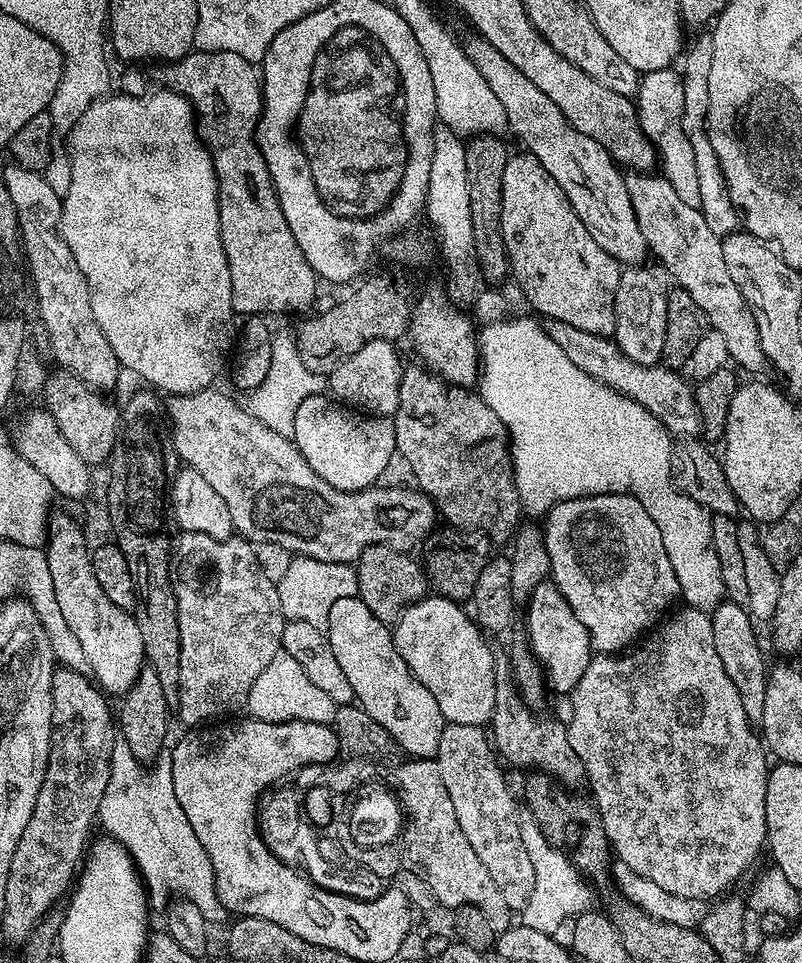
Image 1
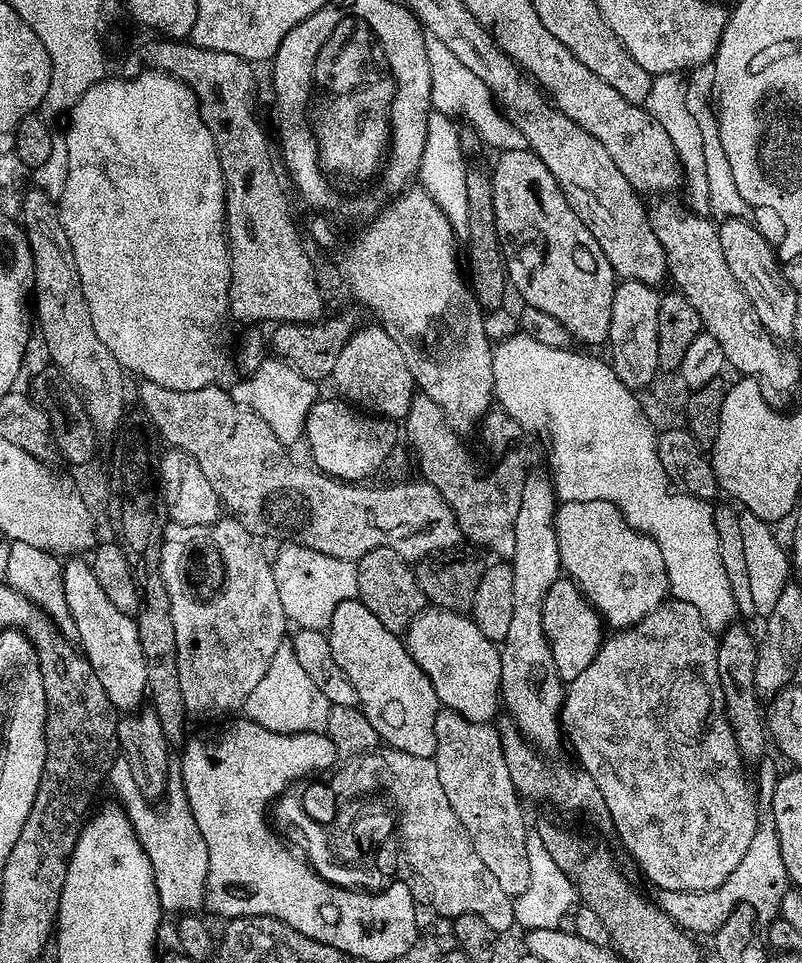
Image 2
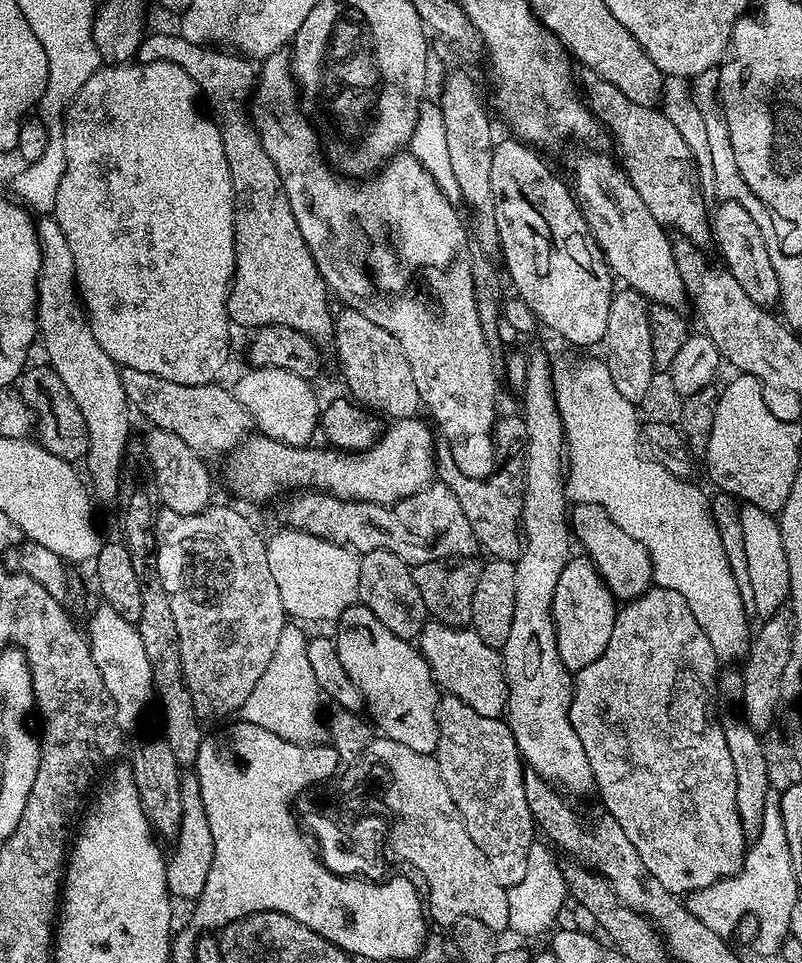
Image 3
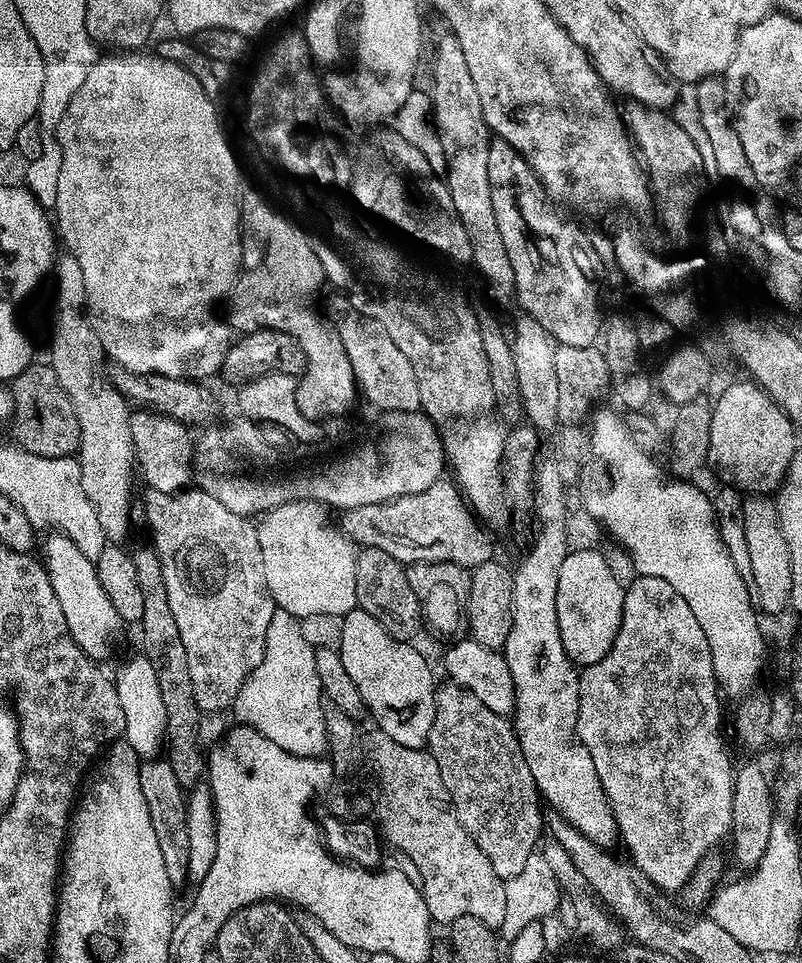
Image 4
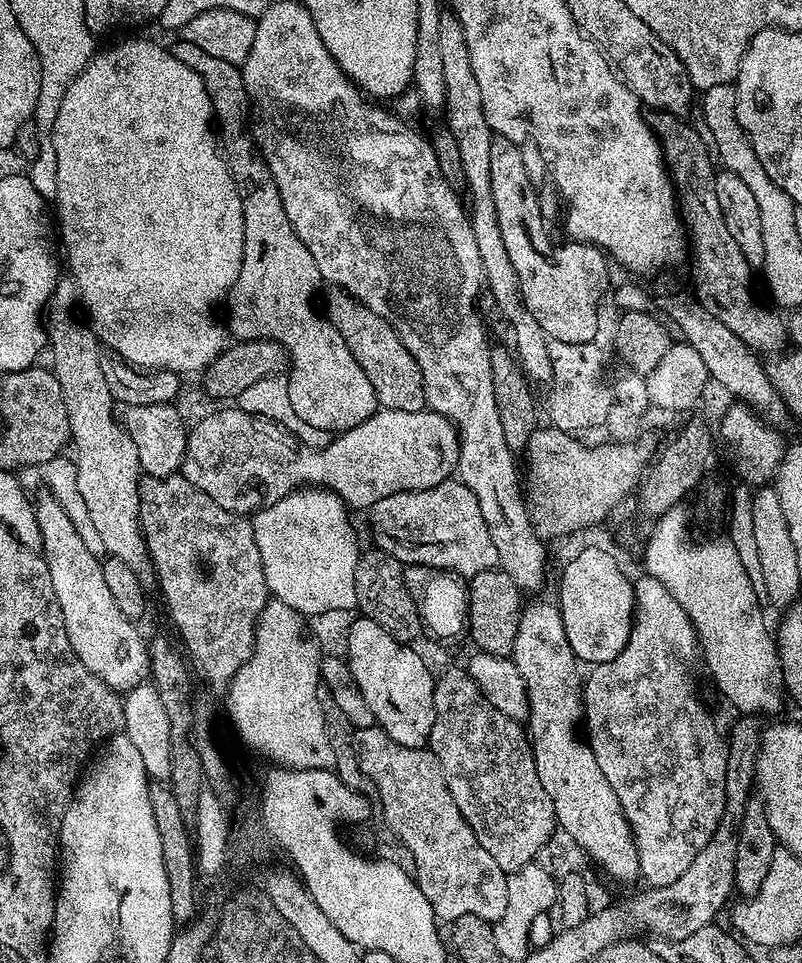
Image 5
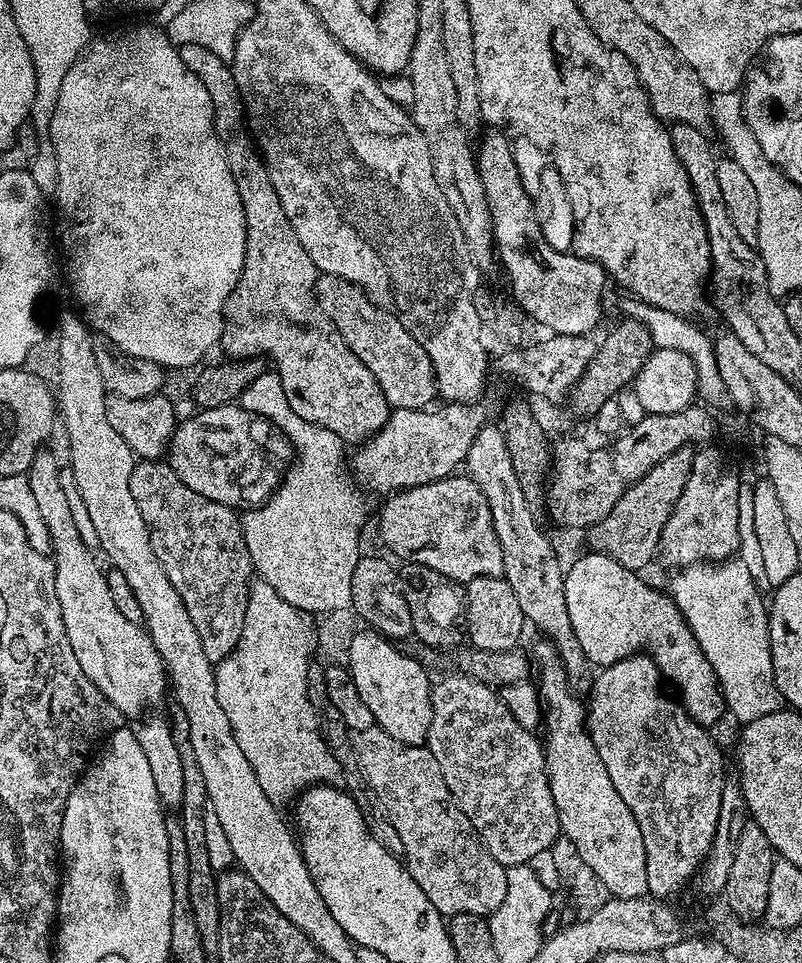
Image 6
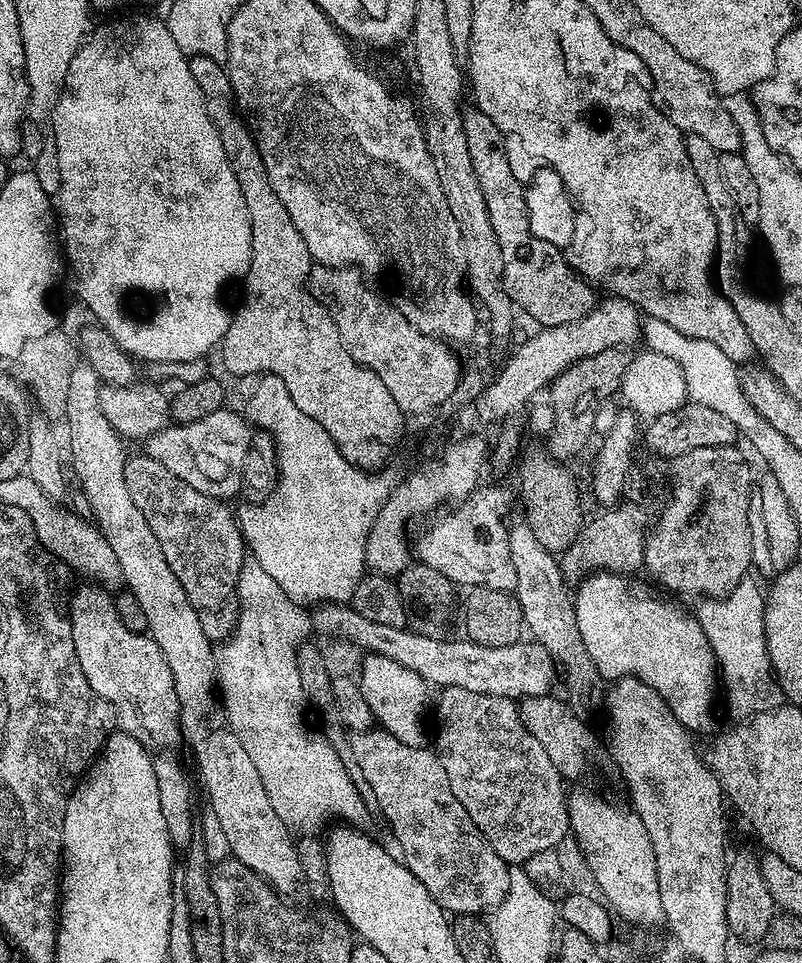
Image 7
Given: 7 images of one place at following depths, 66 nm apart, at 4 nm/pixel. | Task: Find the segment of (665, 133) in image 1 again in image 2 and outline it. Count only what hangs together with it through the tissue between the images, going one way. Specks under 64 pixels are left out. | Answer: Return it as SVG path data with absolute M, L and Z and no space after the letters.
M667 72L664 75L655 77L651 84L650 94L644 103L648 113L658 121L659 125L670 135L671 142L674 143L675 152L679 156L682 182L684 191L686 190L687 207L691 208L697 216L709 217L712 213L710 206L710 192L707 189L706 170L708 160L705 154L705 146L702 141L702 132L698 127L698 122L686 107L686 86L687 77L679 72Z

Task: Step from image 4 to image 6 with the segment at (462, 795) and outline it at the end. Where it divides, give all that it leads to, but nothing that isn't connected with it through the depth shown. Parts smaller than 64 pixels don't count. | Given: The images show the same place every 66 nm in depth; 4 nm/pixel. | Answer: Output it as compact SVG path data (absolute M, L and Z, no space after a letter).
M471 674L463 675L448 676L433 683L432 717L426 747L434 754L450 794L480 835L484 849L502 865L526 864L534 854L549 851L556 837L561 835L558 810L554 806L554 794L550 794L544 766L545 749L541 741L536 741L533 733L506 710L493 685L483 684Z

